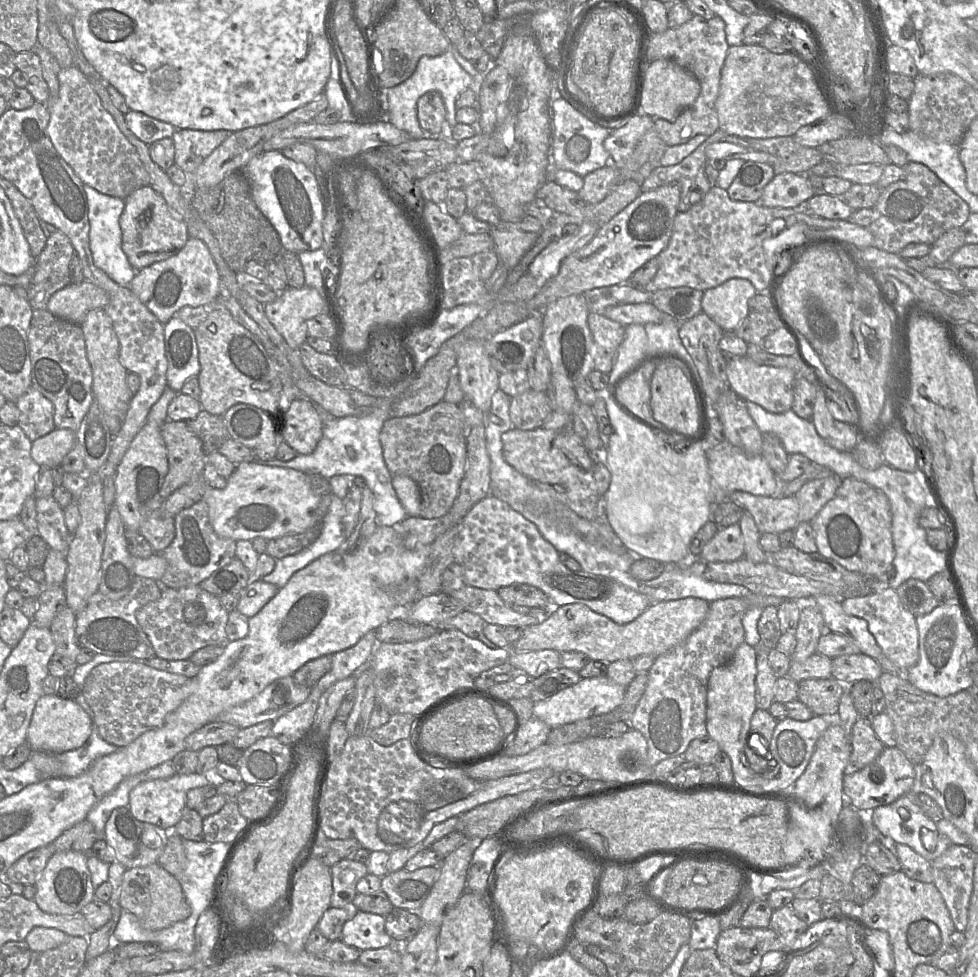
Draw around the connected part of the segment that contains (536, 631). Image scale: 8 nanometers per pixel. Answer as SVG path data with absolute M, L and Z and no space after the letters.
M694 597L652 603L635 620L627 624L617 624L610 618L592 611L584 604L576 603L559 607L553 606L544 621L523 628L520 639L511 644L509 649L512 652L528 652L546 649L556 650L560 653L577 651L586 654L590 660L601 661L605 664L623 659L633 660L642 655L657 657L679 645L697 629L706 618L709 605L707 601Z

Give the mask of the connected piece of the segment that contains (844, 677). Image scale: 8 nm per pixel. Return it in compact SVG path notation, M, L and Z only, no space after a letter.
M862 653L832 659L831 677L843 685L850 685L860 680L876 684L882 672L884 671L876 660Z

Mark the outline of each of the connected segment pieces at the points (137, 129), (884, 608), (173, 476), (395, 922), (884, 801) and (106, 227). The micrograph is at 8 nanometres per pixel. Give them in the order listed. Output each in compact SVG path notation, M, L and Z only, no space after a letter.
M133 110L125 114L125 122L136 137L148 145L162 138L171 138L176 130L170 123Z
M887 589L864 597L841 598L846 614L859 617L868 624L868 629L874 636L885 656L900 667L908 670L919 659L919 633L916 616L908 611L901 602L896 590Z
M167 420L161 425L161 434L167 449L168 473L160 490L165 500L178 488L202 476L206 454L201 439L188 427L186 421Z
M394 907L385 917L385 931L396 944L406 943L412 939L422 924L418 912L402 908Z
M885 747L871 763L859 770L848 770L843 777L843 793L852 807L859 812L871 812L873 809L888 805L913 790L915 766L897 747Z
M84 185L88 205L89 245L94 264L122 287L127 287L136 271L132 268L122 249L122 231L119 223L125 200L103 194L89 185Z

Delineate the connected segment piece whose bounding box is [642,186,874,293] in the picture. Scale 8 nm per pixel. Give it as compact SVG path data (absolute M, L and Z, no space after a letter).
M713 186L704 198L686 212L679 212L673 223L668 246L659 254L659 269L642 289L654 293L660 289L690 287L702 292L732 278L749 280L757 292L774 289L781 274L774 274L763 250L763 241L796 224L805 224L808 243L833 241L853 244L859 249L873 246L867 227L849 220L831 220L816 216L804 208L766 207L760 203L732 200L727 190Z

